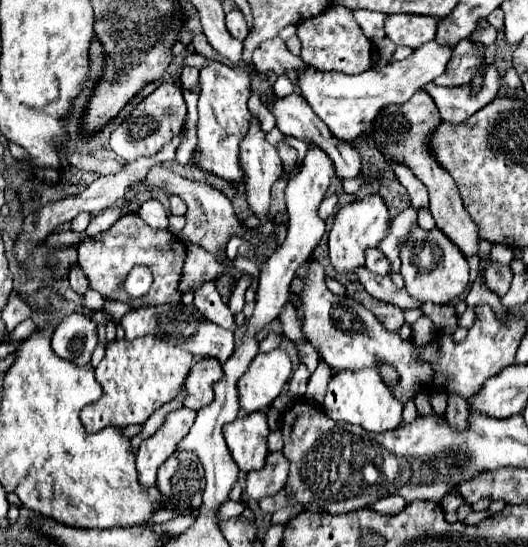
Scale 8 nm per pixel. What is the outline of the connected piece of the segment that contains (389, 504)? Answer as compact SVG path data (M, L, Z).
M394 495L394 497L380 499L378 503L366 507L366 509L374 509L374 511L378 511L378 513L382 513L382 515L396 515L396 513L400 513L404 507L406 507L406 501L404 501L402 497L398 497L398 495Z

